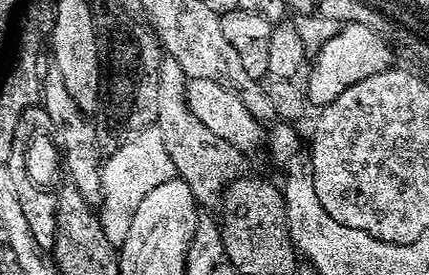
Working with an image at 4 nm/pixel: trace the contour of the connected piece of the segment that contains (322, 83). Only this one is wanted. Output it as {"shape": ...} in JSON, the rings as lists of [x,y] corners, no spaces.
{"shape":[[[360,25],[342,26],[342,31],[335,38],[324,44],[317,58],[310,66],[305,77],[305,92],[310,104],[322,107],[337,99],[349,87],[361,83],[363,79],[369,79],[378,73],[384,73],[392,68],[391,49],[386,37],[375,33],[369,27]]]}

